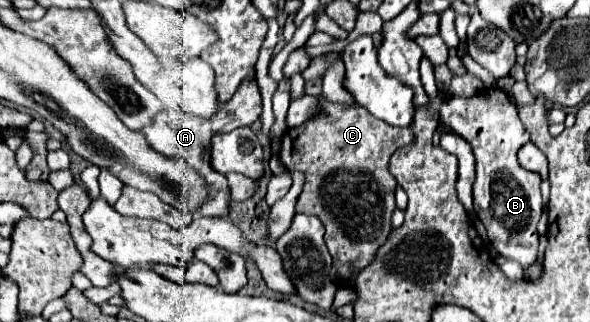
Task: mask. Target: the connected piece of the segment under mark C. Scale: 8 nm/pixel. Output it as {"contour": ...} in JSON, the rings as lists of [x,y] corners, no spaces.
{"contour":[[[320,99],[324,117],[306,121],[294,129],[292,153],[286,157],[286,133],[282,135],[282,165],[288,171],[302,171],[306,181],[296,203],[296,213],[318,217],[326,227],[326,245],[334,259],[332,275],[336,281],[352,281],[352,277],[366,267],[378,247],[392,231],[392,211],[396,179],[388,171],[392,153],[412,143],[412,133],[406,127],[392,127],[378,121],[362,105],[334,105]]]}

